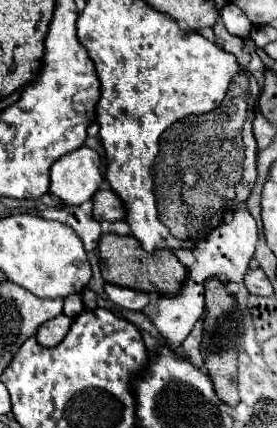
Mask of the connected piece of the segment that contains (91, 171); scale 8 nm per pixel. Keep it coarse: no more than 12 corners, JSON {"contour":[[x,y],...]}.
{"contour":[[81,147],[53,163],[49,191],[67,205],[93,199],[99,153]]}

